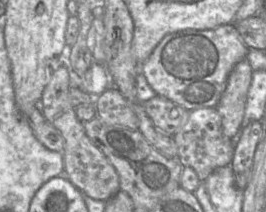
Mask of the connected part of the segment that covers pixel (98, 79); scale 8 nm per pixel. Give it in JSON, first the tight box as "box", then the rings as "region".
{"box":[61,54,114,98],"region":[[[62,54],[61,64],[68,68],[70,87],[79,88],[94,96],[94,98],[107,88],[114,86],[106,67],[100,62],[93,62],[82,75],[78,75],[75,72],[70,64],[70,60],[63,59]]]}

